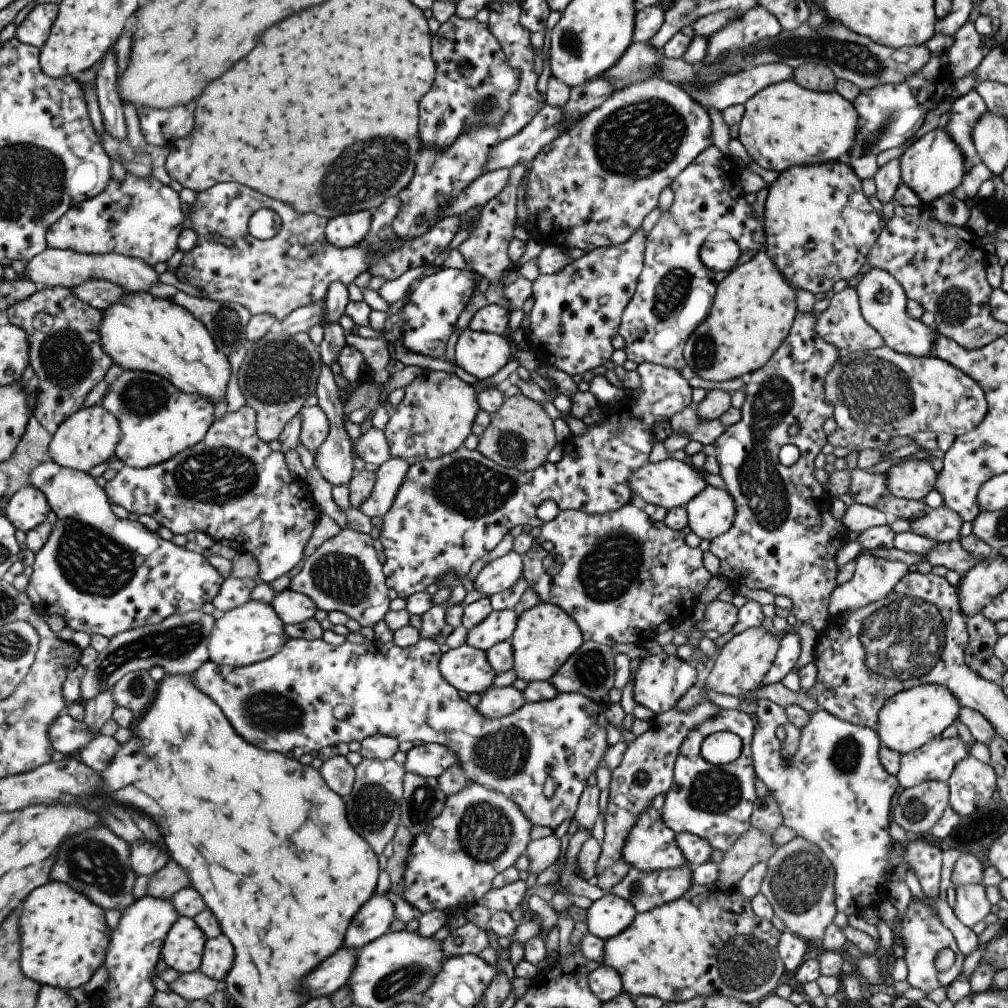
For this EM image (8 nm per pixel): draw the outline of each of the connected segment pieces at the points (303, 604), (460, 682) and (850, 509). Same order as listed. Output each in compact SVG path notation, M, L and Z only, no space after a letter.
M283 590L275 593L271 606L283 625L300 624L315 614L315 604L303 594Z
M465 644L441 654L437 668L447 684L467 695L481 696L496 676L485 658L485 651Z
M853 503L847 506L840 522L843 522L843 526L847 528L848 532L861 532L863 529L875 526L890 525L895 519L895 517L888 516L886 513L881 512L881 510L871 508L871 506Z

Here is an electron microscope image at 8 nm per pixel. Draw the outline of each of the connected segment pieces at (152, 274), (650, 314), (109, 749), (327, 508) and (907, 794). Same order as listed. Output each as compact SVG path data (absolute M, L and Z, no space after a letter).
M51 249L27 261L25 270L21 274L31 282L42 287L77 287L89 280L109 280L121 284L129 292L147 291L159 282L157 270L141 258L131 258L125 254L83 254L73 250Z
M711 145L707 146L695 158L695 161L691 162L690 166L687 166L671 182L669 188L673 194L673 202L671 202L669 210L661 212L659 220L647 234L642 270L633 297L627 302L620 317L618 336L624 341L621 350L627 361L632 361L637 365L647 362L677 371L686 366L682 354L683 346L689 334L698 328L707 317L715 295L715 288L727 274L727 272L708 270L699 259L699 250L710 232L713 230L724 231L739 246L741 255L737 260L737 265L754 258L755 254L761 250L761 246L764 246L763 228L755 220L753 212L749 210L751 206L745 202L745 194L740 184L740 171L744 168L745 165L739 160L721 154L715 146Z
M98 735L95 740L91 740L85 746L78 756L86 766L101 773L109 768L115 754L119 752L119 748L121 748L121 744L113 736Z
M315 467L305 471L305 473L304 483L312 494L314 502L319 506L320 513L334 520L340 530L345 529L345 515L338 510L337 505L333 502L333 497L331 497L333 486L323 479Z
M927 780L919 782L917 786L899 790L896 799L897 805L894 806L891 814L893 822L905 832L925 834L925 832L931 831L931 828L937 823L939 816L943 814L945 806L948 804L948 787L945 782Z

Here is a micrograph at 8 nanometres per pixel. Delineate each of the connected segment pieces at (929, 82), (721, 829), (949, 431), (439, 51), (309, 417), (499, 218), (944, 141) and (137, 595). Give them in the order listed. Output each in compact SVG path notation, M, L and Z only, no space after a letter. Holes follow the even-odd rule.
M929 53L925 66L915 74L907 76L899 84L879 84L871 90L860 90L859 95L850 102L859 116L855 142L846 156L853 173L860 179L873 178L877 171L876 158L884 150L901 146L919 129L926 114L943 101L943 92L953 79L944 59Z
M719 709L715 718L707 718L685 736L673 766L673 784L665 793L665 803L659 811L661 821L671 832L693 834L703 838L713 850L725 853L750 828L751 812L756 800L755 774L750 756L753 726L748 712ZM719 731L731 732L741 740L741 754L733 762L712 766L701 758L700 745L707 736Z
M885 345L875 350L841 352L839 362L829 370L823 384L825 398L833 406L835 430L826 436L833 448L851 446L857 452L872 448L881 451L893 436L912 437L924 431L957 437L972 432L986 414L984 393L969 376L939 358L897 354Z
M453 14L431 35L430 44L436 72L431 88L418 103L418 136L421 140L420 146L444 148L451 146L467 126L491 126L497 124L503 114L507 114L509 96L517 87L519 70L509 68L499 42L491 35L485 23L479 23L474 18L463 20Z
M316 405L302 407L296 416L299 416L299 444L312 454L328 436L330 423Z
M515 164L513 168L509 168L509 180L507 180L507 184L503 186L503 190L501 190L497 196L480 208L480 215L477 218L477 223L475 223L475 226L471 229L471 234L457 246L457 250L461 253L465 261L465 269L471 270L476 276L483 276L489 284L483 294L477 294L475 292L459 314L455 322L455 328L457 328L459 332L468 329L467 324L469 324L471 316L483 306L499 304L499 306L503 306L503 308L507 310L509 309L509 302L507 302L507 298L505 298L503 292L501 292L503 287L499 278L501 278L501 274L503 274L504 271L512 268L509 258L507 257L507 250L510 241L513 239L513 230L516 226L516 188L522 176L525 175L526 170L528 170L528 165L523 166L523 164Z
M935 128L915 140L898 158L900 180L907 184L922 204L935 201L935 198L948 194L961 184L965 174L965 158L961 148L949 138L944 129Z
M50 461L37 466L30 474L31 485L43 490L58 518L49 541L43 550L35 554L34 571L26 590L41 614L60 615L73 631L82 631L91 638L102 635L111 639L138 627L160 624L173 614L201 611L204 603L213 601L217 596L217 590L226 579L217 574L199 551L189 552L175 546L156 531L146 530L141 522L117 518L111 510L107 492L89 472Z

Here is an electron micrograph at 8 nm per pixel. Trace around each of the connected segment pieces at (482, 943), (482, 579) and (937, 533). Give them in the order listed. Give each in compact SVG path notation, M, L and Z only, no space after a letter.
M467 922L449 932L447 938L441 942L441 950L446 958L465 954L477 955L488 946L488 942L485 931Z
M509 551L505 556L486 563L471 581L474 590L490 598L492 595L515 586L519 582L517 578L521 577L521 555Z
M946 507L929 509L915 520L909 522L910 532L924 538L929 538L933 542L952 542L958 541L960 537L959 529L963 520L959 514Z

